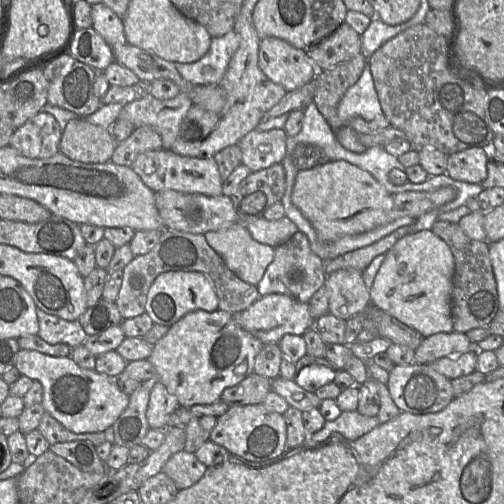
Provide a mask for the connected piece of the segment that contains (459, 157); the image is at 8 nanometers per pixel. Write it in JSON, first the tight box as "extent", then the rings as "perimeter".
{"extent":[446,141,495,184],"perimeter":[[[492,141],[483,148],[469,148],[449,155],[446,174],[454,180],[481,184],[488,174],[487,149],[495,151]]]}

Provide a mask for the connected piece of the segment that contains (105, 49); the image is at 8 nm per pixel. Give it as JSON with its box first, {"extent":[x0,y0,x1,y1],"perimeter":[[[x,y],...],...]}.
{"extent":[70,27,115,72],"perimeter":[[[93,27],[78,30],[70,54],[98,72],[103,72],[115,61],[112,47]]]}

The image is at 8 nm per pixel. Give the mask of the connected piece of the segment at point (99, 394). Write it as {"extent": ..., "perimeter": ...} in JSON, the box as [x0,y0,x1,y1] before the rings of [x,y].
{"extent":[15,349,129,433],"perimeter":[[[20,349],[16,355],[15,367],[21,375],[41,383],[43,387],[41,403],[45,411],[75,433],[104,432],[107,428],[112,427],[129,403],[129,395],[118,388],[115,376],[101,374],[95,369],[82,368],[71,357],[53,357],[36,350]]]}

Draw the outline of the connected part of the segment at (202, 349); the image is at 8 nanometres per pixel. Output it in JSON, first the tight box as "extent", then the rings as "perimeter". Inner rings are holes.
{"extent":[147,310,263,406],"perimeter":[[[195,310],[169,327],[166,335],[153,345],[152,353],[147,359],[156,370],[156,380],[176,396],[180,406],[212,404],[220,400],[224,389],[239,384],[254,371],[255,357],[263,346],[260,340],[240,327],[235,314],[222,310]]]}

